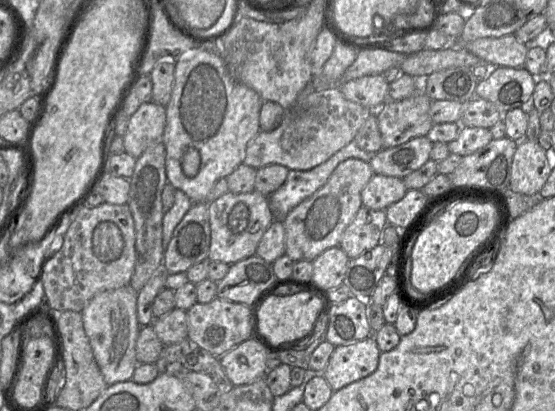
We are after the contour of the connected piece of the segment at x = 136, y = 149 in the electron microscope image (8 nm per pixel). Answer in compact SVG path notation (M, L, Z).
M155 102L142 104L130 116L123 136L124 151L134 158L140 157L152 144L161 141L166 126L166 108Z

